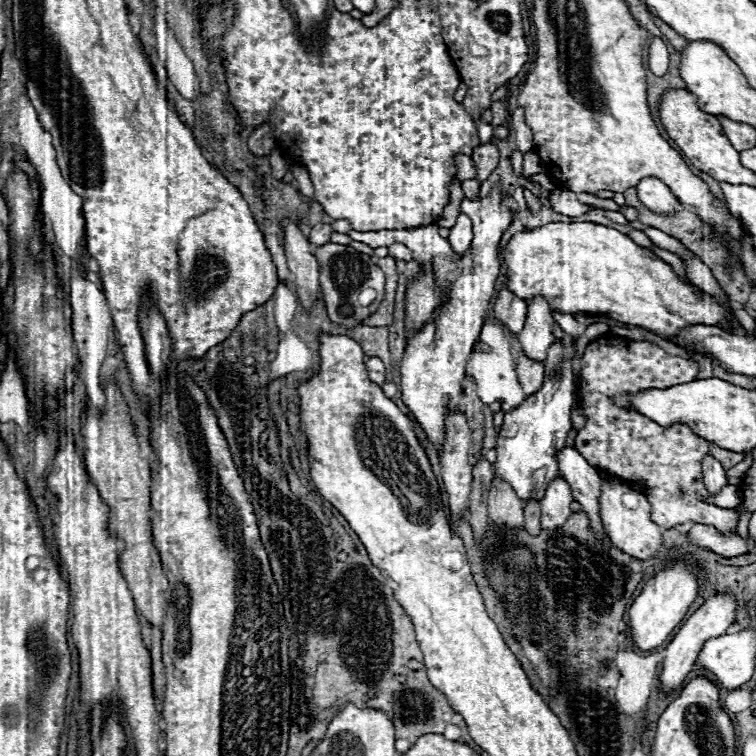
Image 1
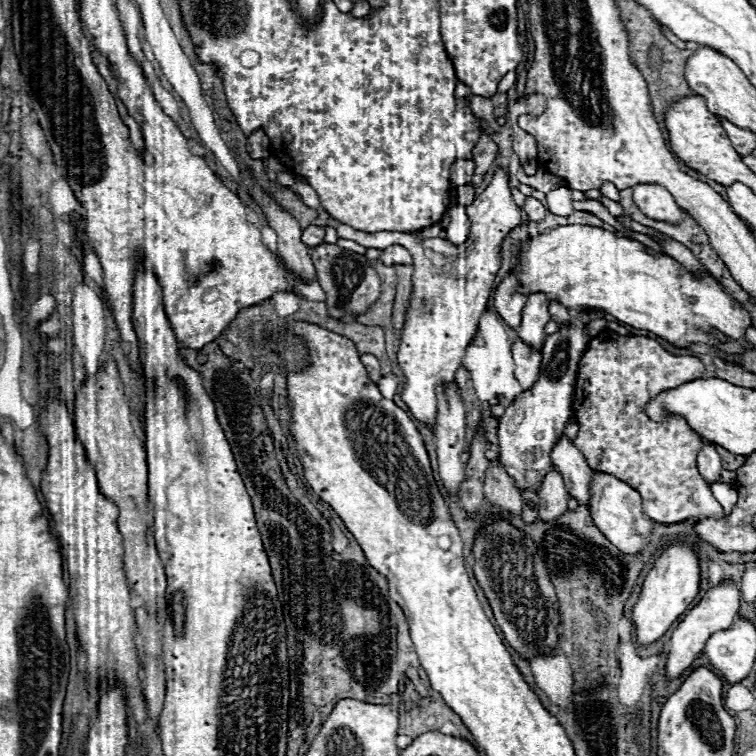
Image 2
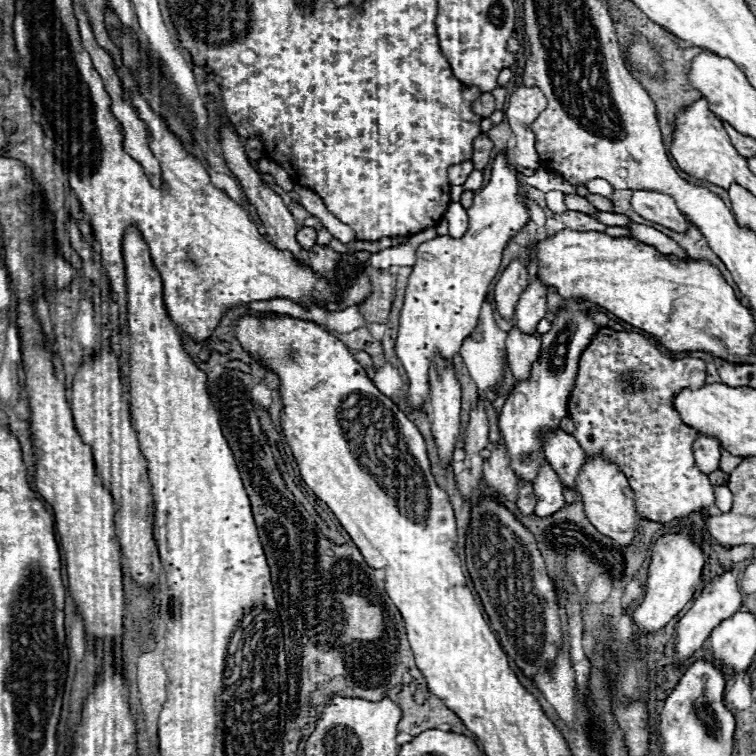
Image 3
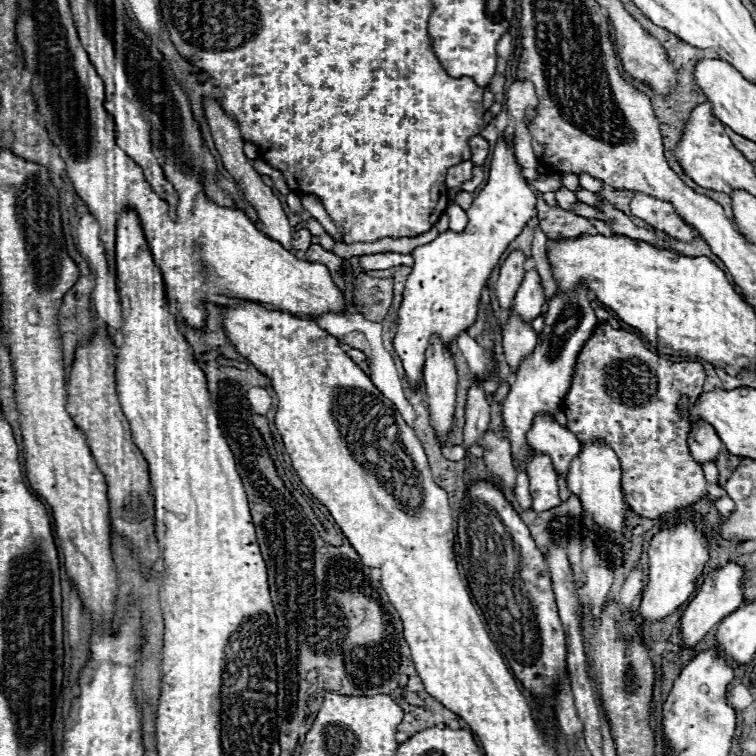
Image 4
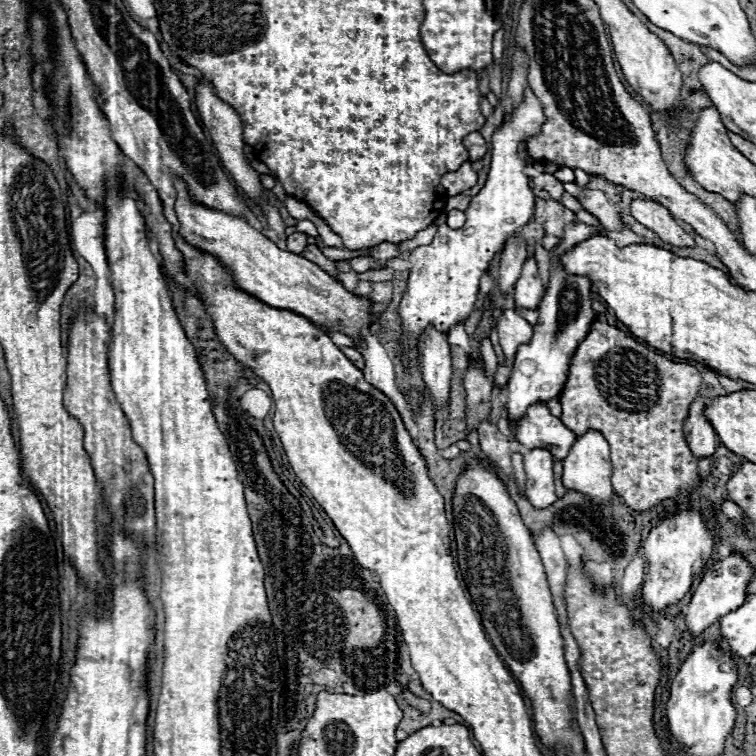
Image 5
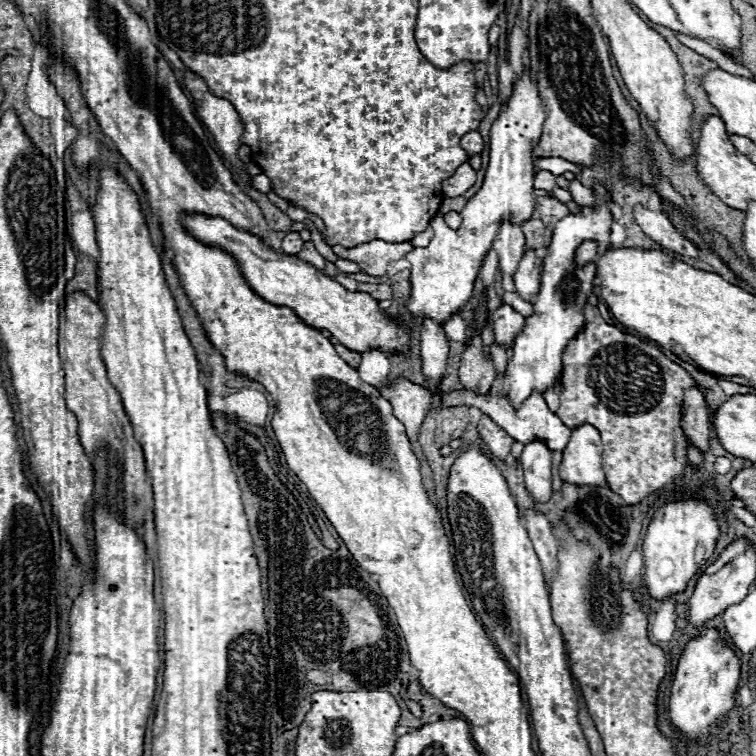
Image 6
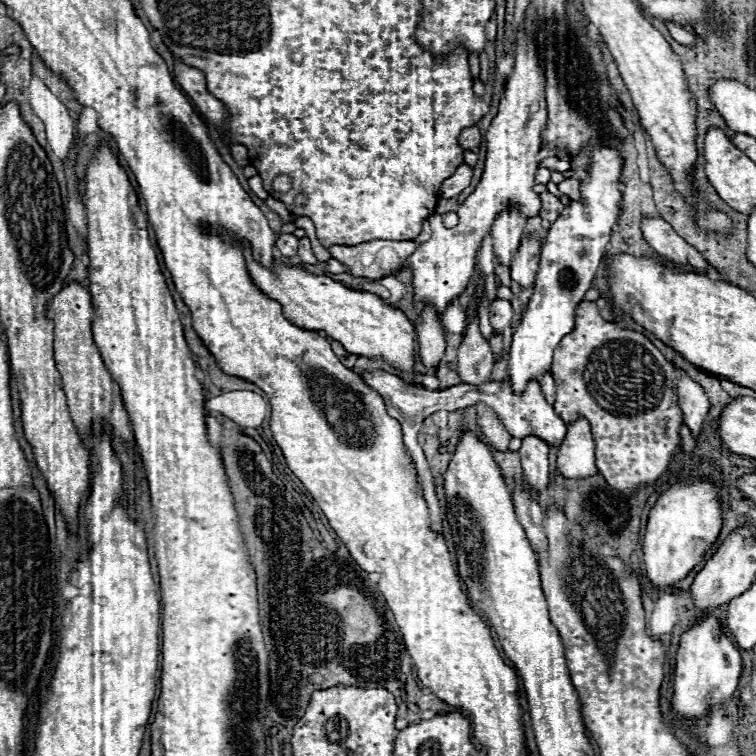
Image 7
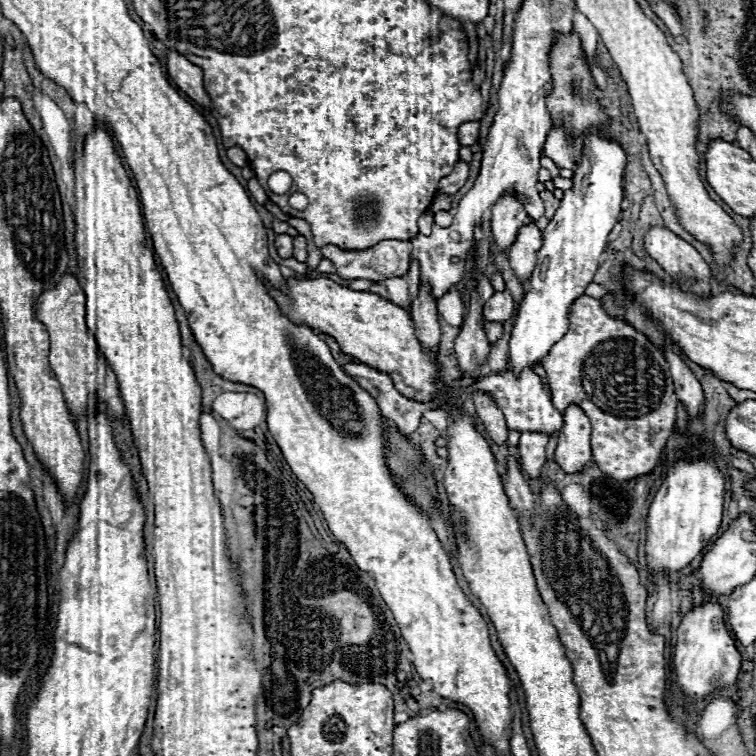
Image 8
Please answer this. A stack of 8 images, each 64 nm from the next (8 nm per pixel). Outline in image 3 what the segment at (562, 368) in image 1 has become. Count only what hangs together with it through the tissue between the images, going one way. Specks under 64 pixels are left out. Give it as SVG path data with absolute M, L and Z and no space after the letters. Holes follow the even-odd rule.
M576 300L564 302L564 308L552 320L552 330L548 334L540 336L542 350L540 350L538 360L532 366L530 378L526 382L516 384L516 388L508 396L508 400L506 400L506 404L500 412L498 426L500 426L500 434L502 434L502 444L506 446L506 454L510 458L510 470L520 480L534 482L540 466L546 462L546 456L544 456L544 450L542 450L542 432L560 428L560 420L568 416L568 398L570 398L570 392L572 392L572 386L574 386L574 380L576 380L576 374L578 374L578 360L580 360L580 354L584 352L584 348L588 346L588 342L592 340L592 336L596 332L598 332L598 328L594 326L592 318L588 316L586 304L576 302Z

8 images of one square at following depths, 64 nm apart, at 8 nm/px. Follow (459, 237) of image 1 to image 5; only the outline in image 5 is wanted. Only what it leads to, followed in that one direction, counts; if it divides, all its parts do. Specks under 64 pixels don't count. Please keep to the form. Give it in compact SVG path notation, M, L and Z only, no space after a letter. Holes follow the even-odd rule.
M450 210L448 212L448 226L452 228L452 230L460 230L462 226L464 226L464 222L466 222L466 216L464 216L464 212L462 210Z

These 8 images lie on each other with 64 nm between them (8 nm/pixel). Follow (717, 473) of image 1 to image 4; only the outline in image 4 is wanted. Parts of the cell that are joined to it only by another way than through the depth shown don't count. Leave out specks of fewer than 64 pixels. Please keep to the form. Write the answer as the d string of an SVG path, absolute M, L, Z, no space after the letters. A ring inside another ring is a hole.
M694 422L692 424L688 444L690 444L690 452L692 452L694 460L700 464L714 462L716 456L720 454L720 448L722 448L722 442L716 436L714 428L706 422Z

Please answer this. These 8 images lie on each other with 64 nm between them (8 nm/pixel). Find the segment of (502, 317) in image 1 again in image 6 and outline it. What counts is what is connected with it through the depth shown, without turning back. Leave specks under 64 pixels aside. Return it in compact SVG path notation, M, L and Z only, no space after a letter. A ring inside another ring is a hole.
M504 224L494 240L494 250L500 256L500 272L502 276L514 278L520 258L524 256L524 234L516 224Z

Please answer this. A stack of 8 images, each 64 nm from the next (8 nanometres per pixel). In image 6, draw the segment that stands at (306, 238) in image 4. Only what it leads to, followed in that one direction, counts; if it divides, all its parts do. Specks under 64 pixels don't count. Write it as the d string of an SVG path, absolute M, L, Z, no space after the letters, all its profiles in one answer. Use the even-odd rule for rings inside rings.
M298 232L286 234L284 240L282 240L282 250L284 250L286 254L298 254L298 252L302 250L302 246L304 246L304 240L300 238Z

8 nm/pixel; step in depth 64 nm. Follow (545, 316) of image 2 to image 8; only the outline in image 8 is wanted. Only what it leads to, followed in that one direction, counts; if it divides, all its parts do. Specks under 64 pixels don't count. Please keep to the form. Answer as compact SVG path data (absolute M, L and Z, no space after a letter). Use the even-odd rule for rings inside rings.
M526 224L520 228L516 242L512 244L508 256L510 266L514 270L514 276L520 282L528 282L532 276L532 270L536 266L536 252L542 246L542 232L534 224Z

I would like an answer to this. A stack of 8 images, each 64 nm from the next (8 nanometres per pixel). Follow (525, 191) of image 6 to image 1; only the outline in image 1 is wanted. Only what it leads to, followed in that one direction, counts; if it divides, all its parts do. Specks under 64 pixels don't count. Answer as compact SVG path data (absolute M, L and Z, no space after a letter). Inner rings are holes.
M492 190L488 198L482 198L476 202L472 200L460 202L460 212L468 214L474 224L474 240L472 240L470 250L464 256L454 254L448 240L439 235L437 223L412 228L412 230L380 230L380 232L352 230L348 234L352 240L368 244L372 248L392 246L394 242L408 246L412 252L416 252L418 256L416 260L420 262L422 268L428 268L428 264L434 264L436 282L446 292L446 302L442 304L440 312L420 332L408 338L408 346L400 364L402 400L408 406L408 410L414 414L426 438L434 444L438 452L446 436L446 428L444 428L446 416L450 412L460 410L462 380L466 376L466 364L480 336L482 322L494 294L494 282L500 272L498 244L506 228L512 224L512 216L514 216L514 212L504 208L502 200L504 200L504 194L500 190Z

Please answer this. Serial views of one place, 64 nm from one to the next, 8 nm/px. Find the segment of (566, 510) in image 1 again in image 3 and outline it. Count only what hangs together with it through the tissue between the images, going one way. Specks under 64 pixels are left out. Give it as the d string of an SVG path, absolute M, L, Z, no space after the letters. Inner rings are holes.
M548 462L542 464L538 478L534 480L534 494L538 496L536 516L540 518L546 518L548 514L556 514L556 510L566 506L564 486Z

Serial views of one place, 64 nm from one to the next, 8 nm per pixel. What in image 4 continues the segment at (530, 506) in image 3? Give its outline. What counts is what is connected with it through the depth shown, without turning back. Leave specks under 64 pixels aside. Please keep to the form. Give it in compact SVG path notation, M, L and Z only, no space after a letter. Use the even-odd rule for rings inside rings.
M518 468L518 478L516 478L516 500L520 508L530 510L532 498L530 498L530 488L528 488L528 476Z

